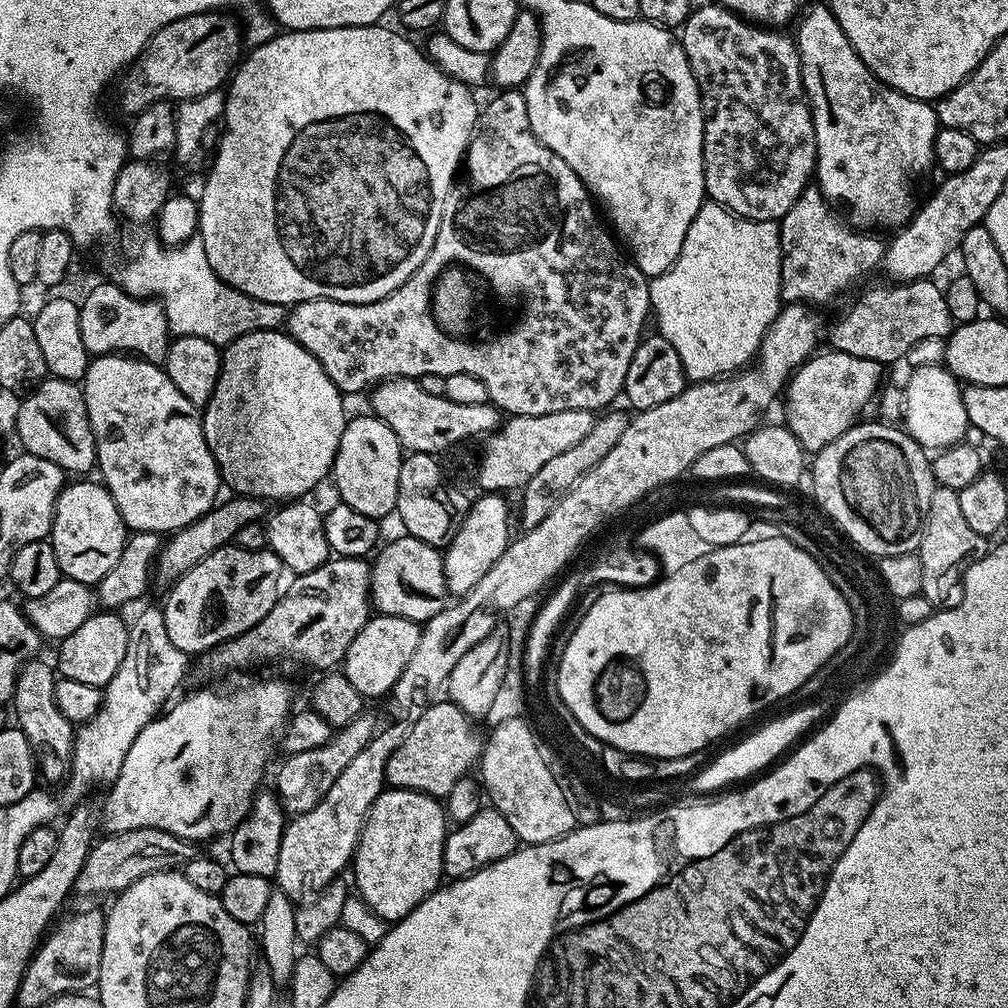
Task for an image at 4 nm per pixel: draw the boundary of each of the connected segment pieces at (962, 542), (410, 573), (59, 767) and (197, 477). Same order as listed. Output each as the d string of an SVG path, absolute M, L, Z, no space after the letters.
M933 487L928 519L924 521L924 533L918 549L922 562L922 594L936 610L953 608L962 602L964 571L990 551L989 537L974 534L966 518L962 518L962 506L958 506L959 497L959 492L949 488Z
M400 534L397 540L386 544L375 553L370 564L372 569L370 600L375 611L385 616L423 622L434 618L434 614L448 607L450 593L446 586L441 549L407 534Z
M37 658L22 666L16 679L10 708L20 732L26 734L26 742L30 742L39 775L43 779L45 776L50 783L56 784L59 780L60 783L67 781L68 774L72 770L72 751L76 741L76 728L64 717L62 710L58 710L56 701L58 676L53 665L49 661L48 664L43 658Z
M132 354L97 355L89 359L82 387L86 414L96 439L99 479L111 494L125 529L175 534L216 507L222 481L214 454L206 446L201 409L179 392L161 365Z

